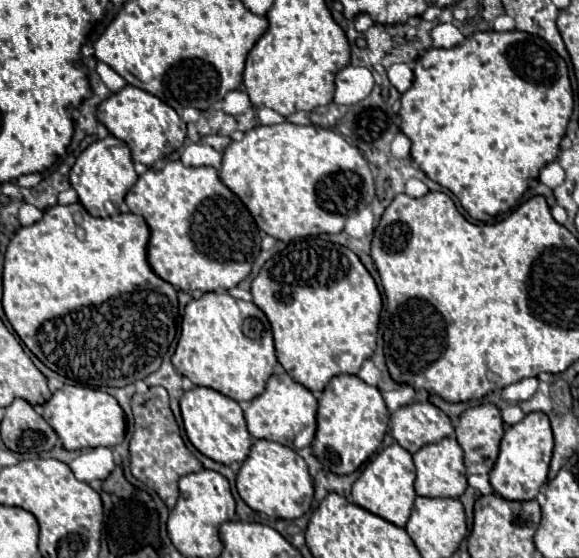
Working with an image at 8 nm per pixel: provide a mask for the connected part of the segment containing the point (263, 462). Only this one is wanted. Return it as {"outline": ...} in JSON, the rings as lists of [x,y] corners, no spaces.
{"outline":[[[258,439],[252,445],[250,455],[242,463],[236,477],[236,489],[246,505],[254,511],[282,519],[302,517],[310,509],[310,503],[314,499],[314,483],[304,459],[294,449],[266,439]]]}

